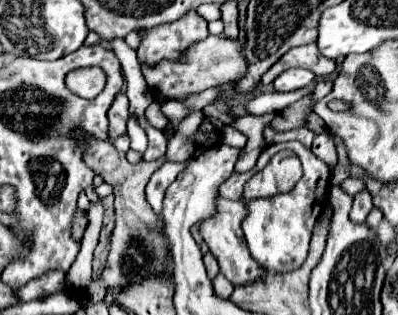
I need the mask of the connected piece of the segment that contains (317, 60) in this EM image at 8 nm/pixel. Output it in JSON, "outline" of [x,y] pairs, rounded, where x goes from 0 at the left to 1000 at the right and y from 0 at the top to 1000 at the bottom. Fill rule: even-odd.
{"outline":[[[771,140],[771,146],[751,146],[751,152],[731,152],[691,210],[681,210],[681,222],[661,241],[661,267],[681,267],[711,222],[721,216],[771,216],[781,229],[791,229],[802,248],[827,241],[842,222],[842,190],[817,184],[796,140]]]}

